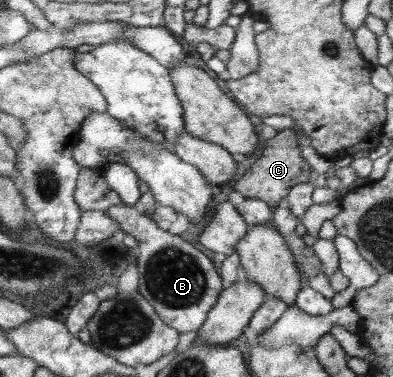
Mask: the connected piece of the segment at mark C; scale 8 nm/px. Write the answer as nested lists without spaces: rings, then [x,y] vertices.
[[[285,129],[277,131],[277,134],[268,139],[263,148],[263,156],[252,163],[243,177],[237,180],[233,190],[239,192],[244,198],[259,199],[267,206],[274,206],[287,198],[289,191],[301,184],[308,183],[312,167],[301,157],[301,150],[298,146],[298,137],[294,130]]]

